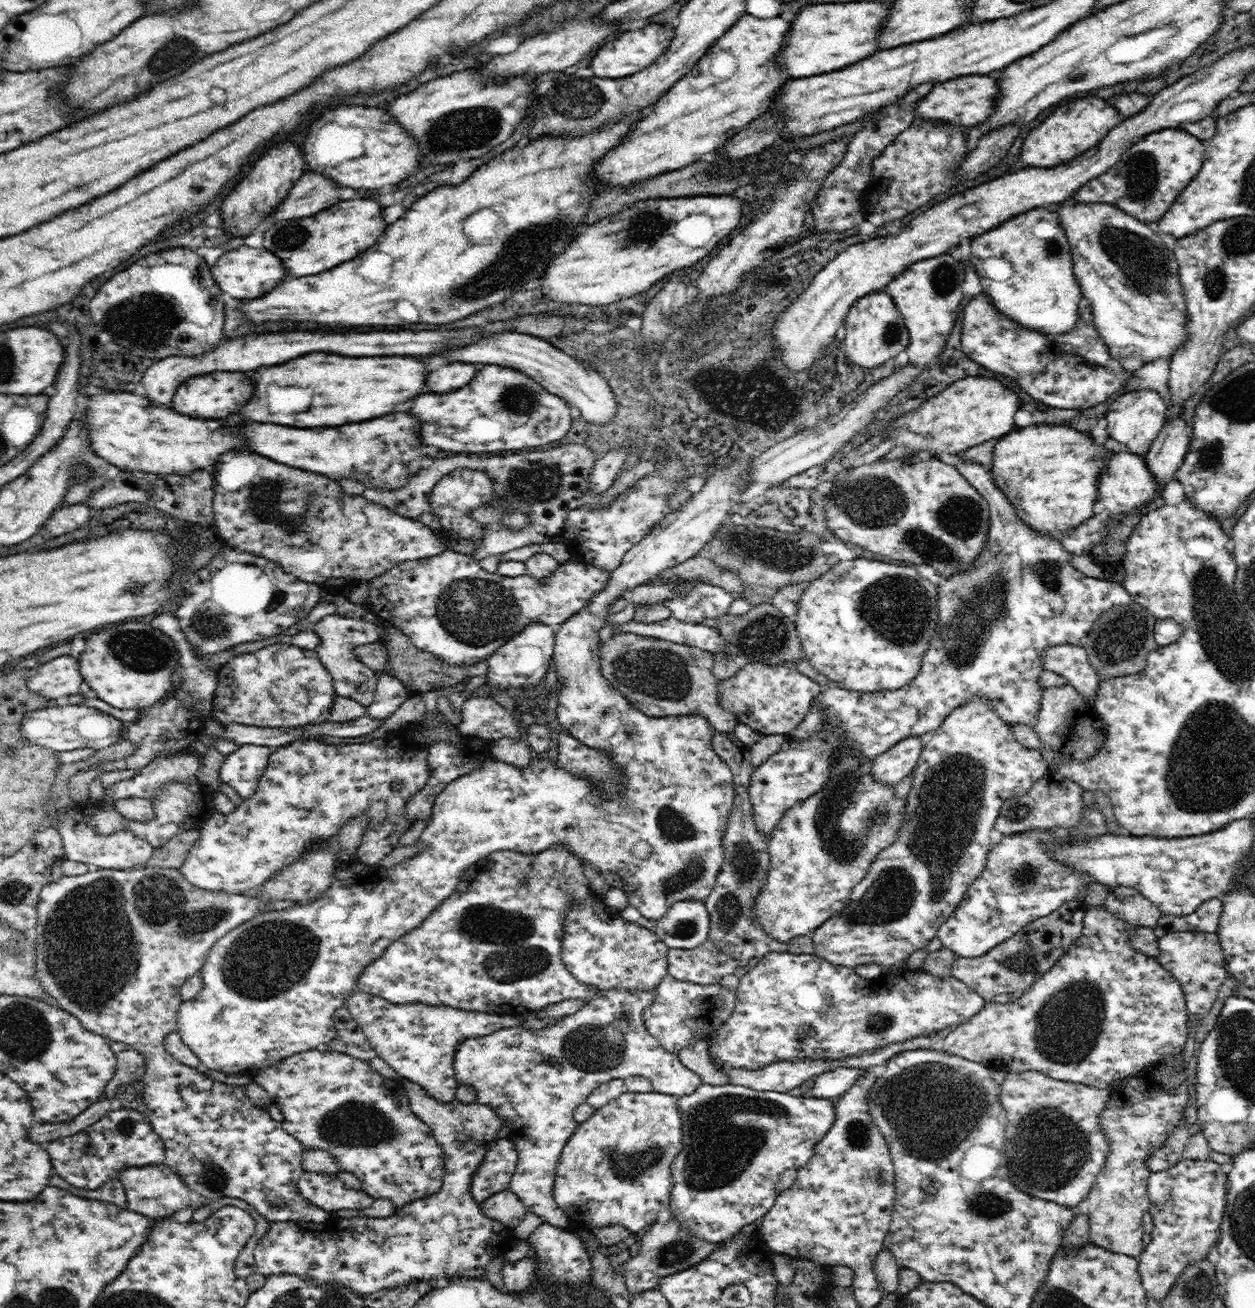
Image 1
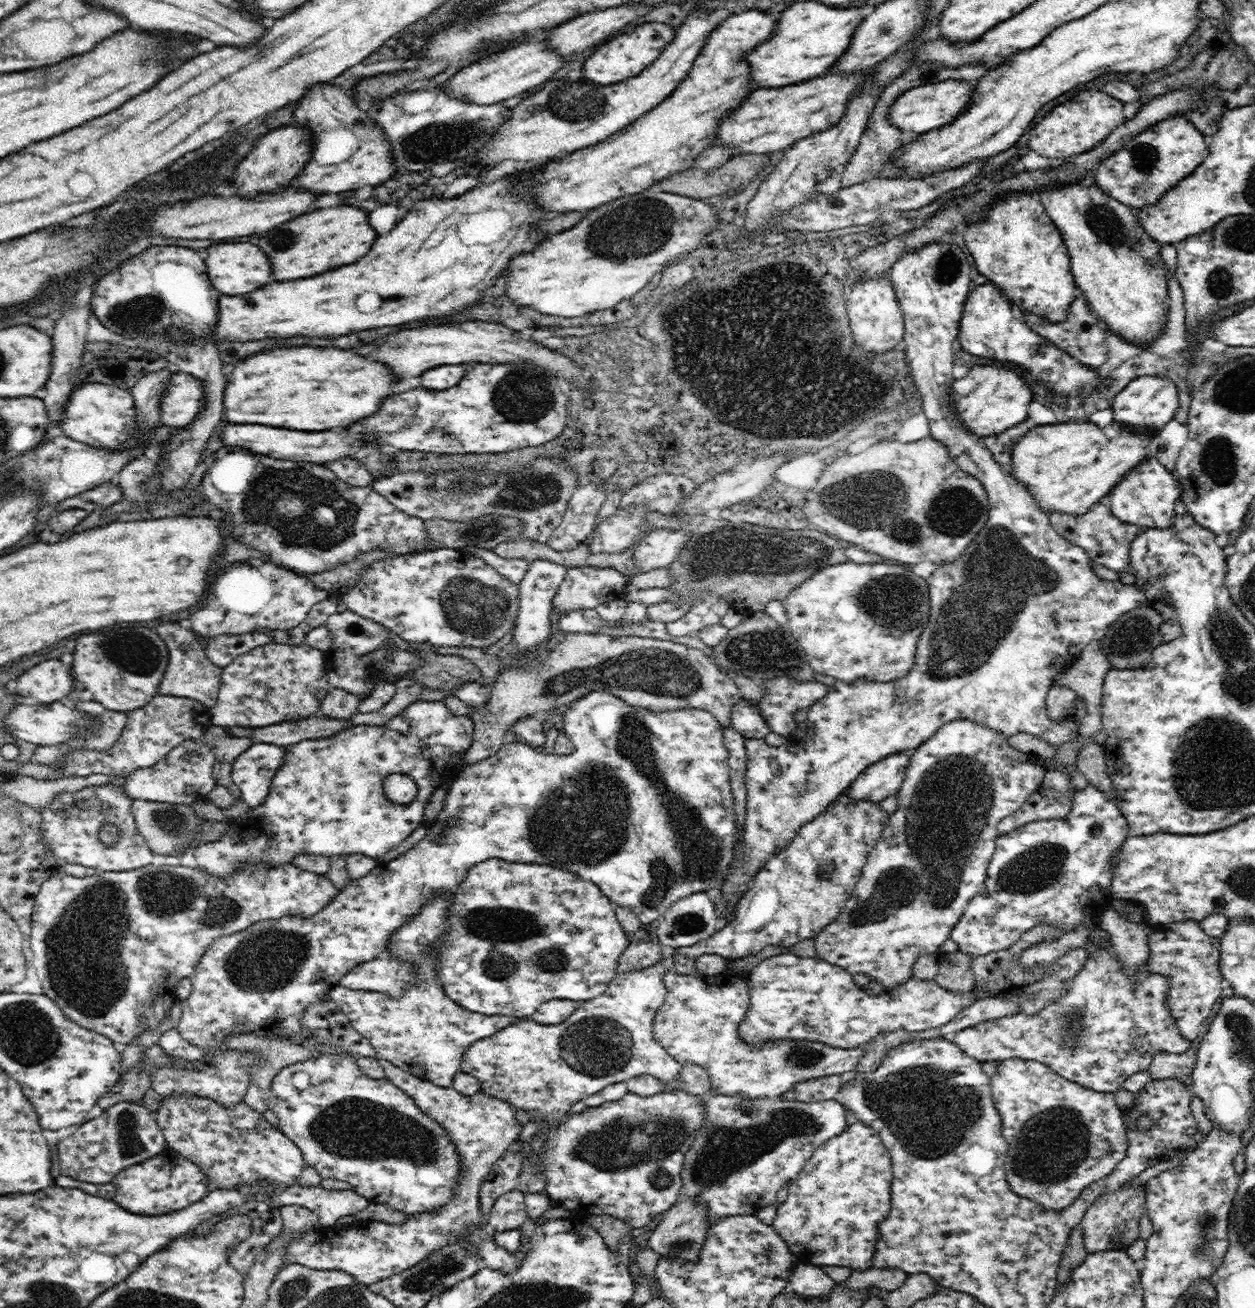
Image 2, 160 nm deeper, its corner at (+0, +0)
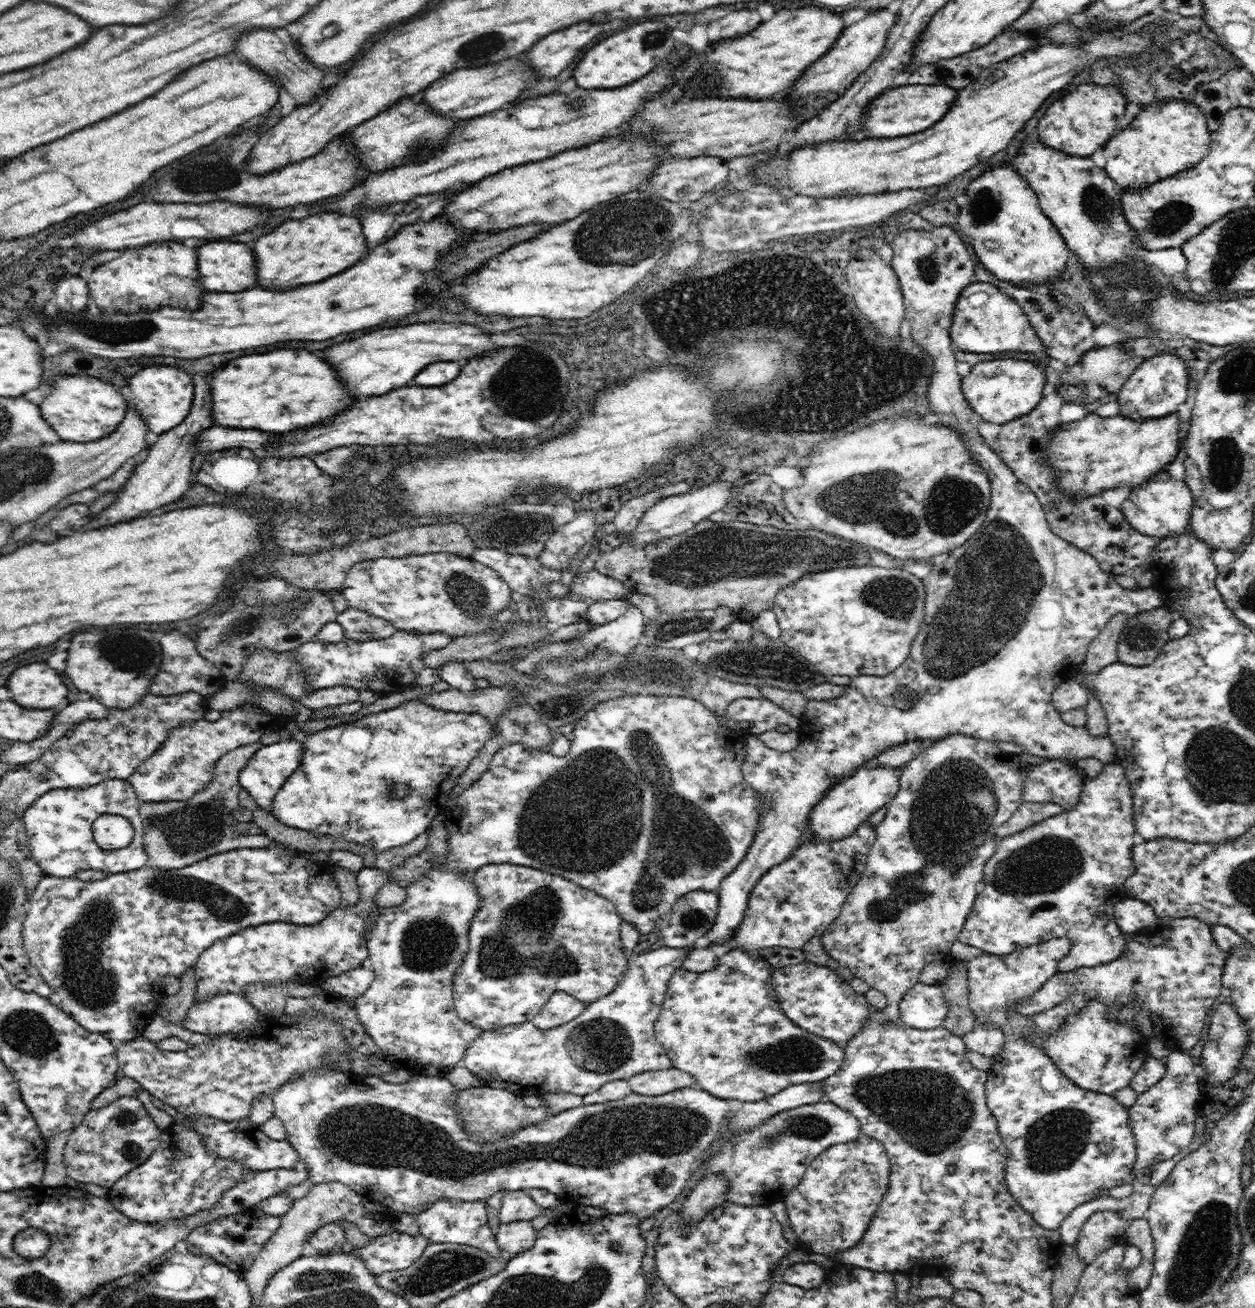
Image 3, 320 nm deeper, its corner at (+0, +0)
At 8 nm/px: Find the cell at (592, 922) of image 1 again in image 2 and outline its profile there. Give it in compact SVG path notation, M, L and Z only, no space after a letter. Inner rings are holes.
M644 938L629 941L624 952L620 954L618 968L616 973L620 974L631 970L645 969L661 962L662 953L660 952L659 943L645 942Z

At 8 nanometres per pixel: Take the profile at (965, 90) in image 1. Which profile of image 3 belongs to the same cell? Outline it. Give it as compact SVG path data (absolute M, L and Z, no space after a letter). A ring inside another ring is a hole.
M914 84L914 86L890 88L888 92L882 92L876 100L870 102L870 108L862 120L861 128L870 136L886 136L886 138L916 134L936 124L936 120L942 120L942 116L954 104L954 98L956 90L944 84Z

